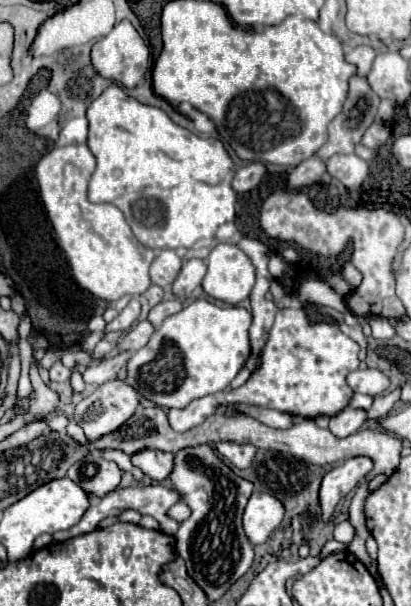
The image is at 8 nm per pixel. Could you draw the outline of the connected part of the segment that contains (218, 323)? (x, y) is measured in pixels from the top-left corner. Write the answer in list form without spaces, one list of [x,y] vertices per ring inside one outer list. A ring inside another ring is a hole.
[[[195,299],[179,313],[167,317],[149,343],[131,355],[127,363],[127,381],[139,395],[159,407],[183,409],[197,397],[223,391],[245,367],[245,361],[251,355],[249,327],[249,309]]]

